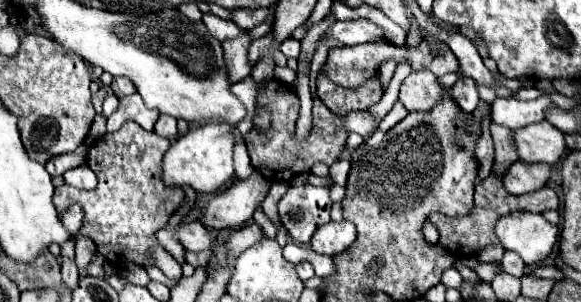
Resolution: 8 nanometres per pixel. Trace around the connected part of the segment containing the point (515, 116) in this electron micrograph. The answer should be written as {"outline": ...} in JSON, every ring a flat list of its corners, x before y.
{"outline":[[538,97,534,101,520,99,496,99,492,103,492,121,508,129,518,129,520,125,538,123,544,119,544,109,554,105,548,97]]}

